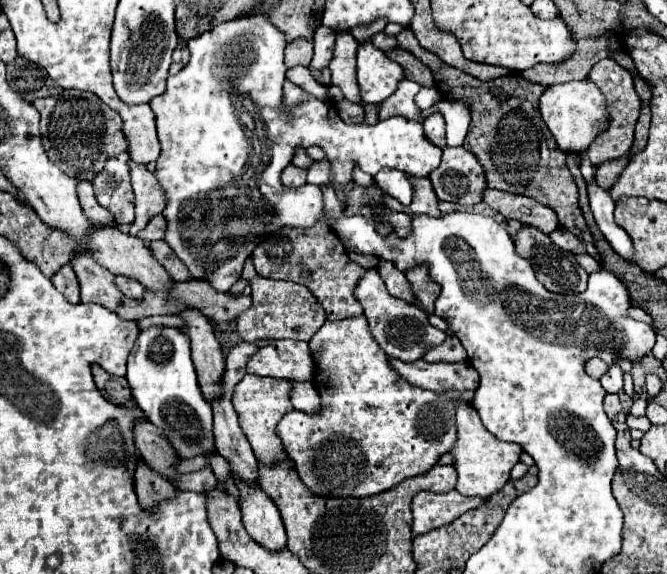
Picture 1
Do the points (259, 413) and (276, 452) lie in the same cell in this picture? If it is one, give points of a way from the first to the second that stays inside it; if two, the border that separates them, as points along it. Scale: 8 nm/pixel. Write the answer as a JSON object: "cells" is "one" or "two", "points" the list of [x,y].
{"cells":"one","points":[[274,451]]}

